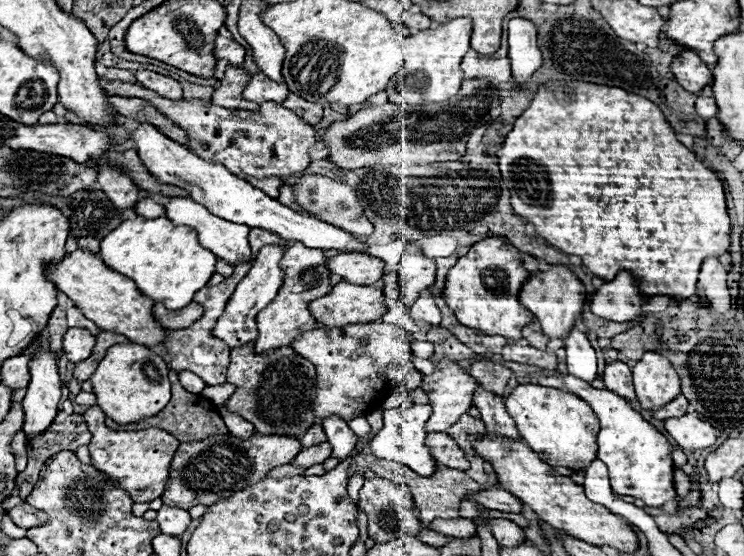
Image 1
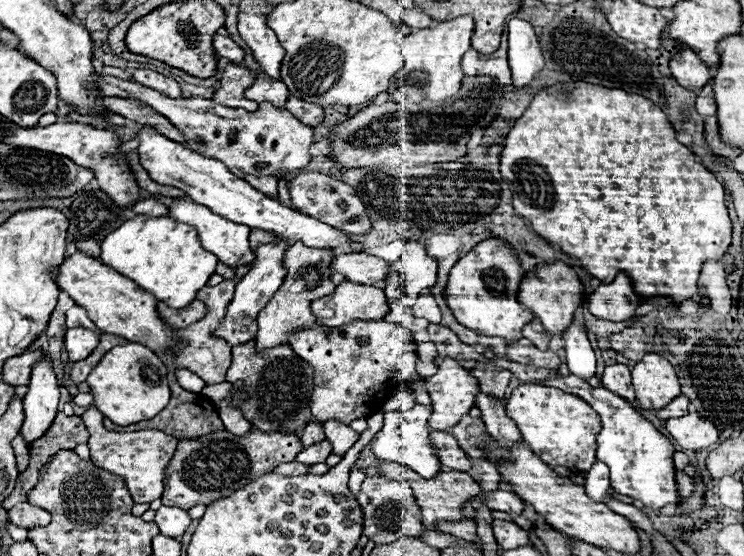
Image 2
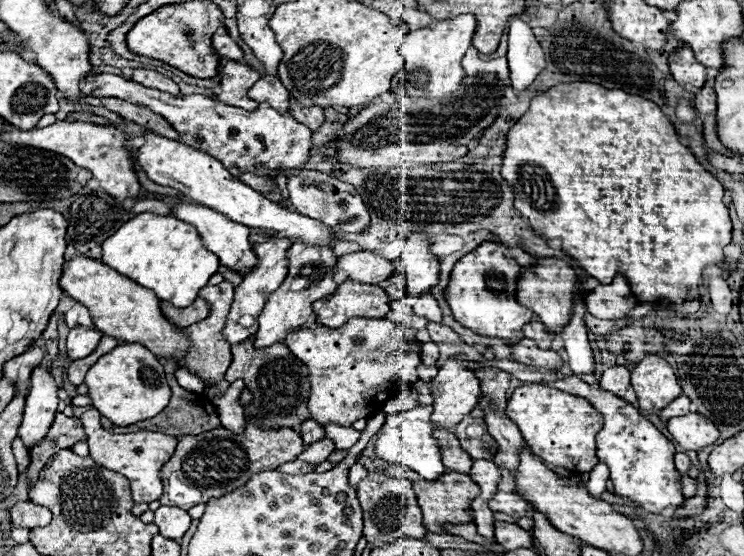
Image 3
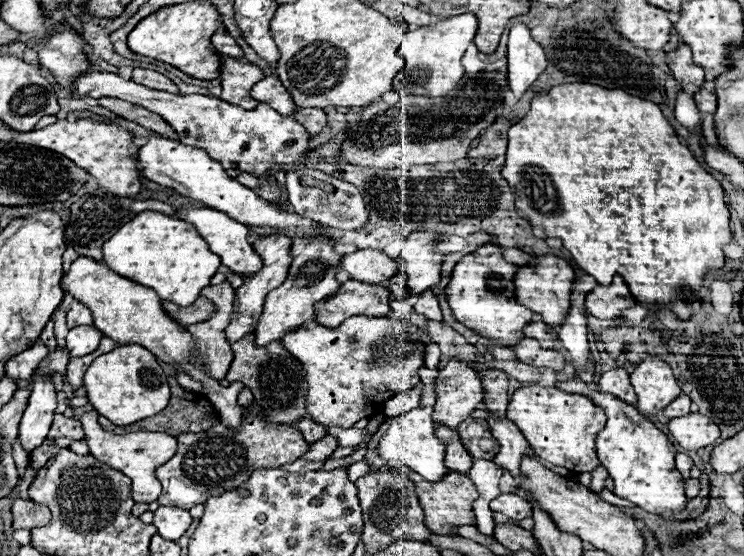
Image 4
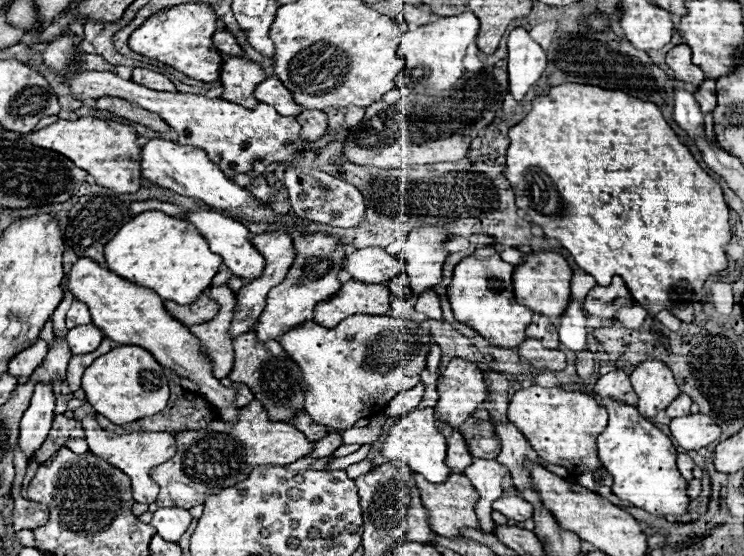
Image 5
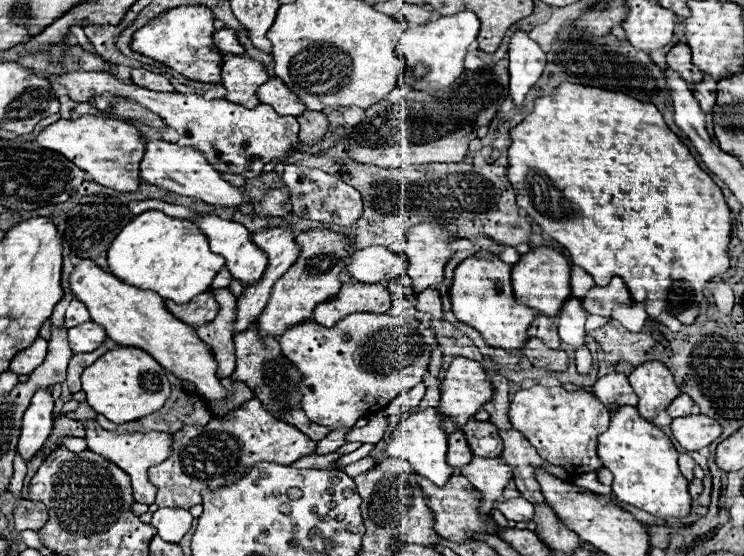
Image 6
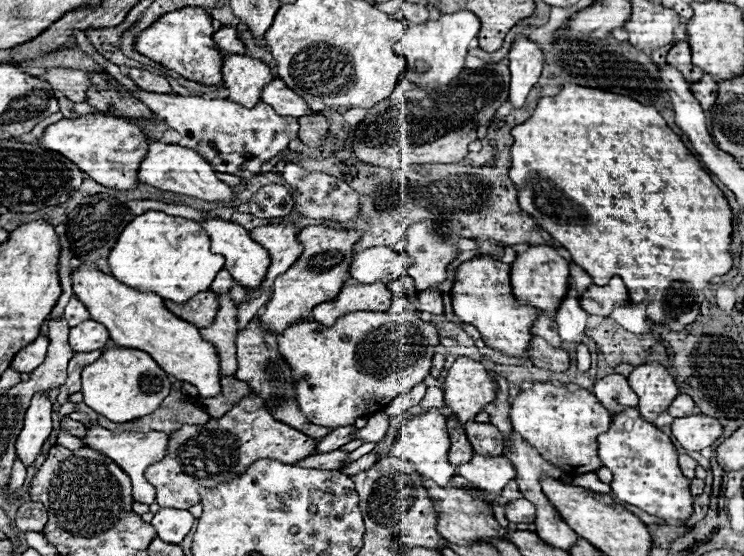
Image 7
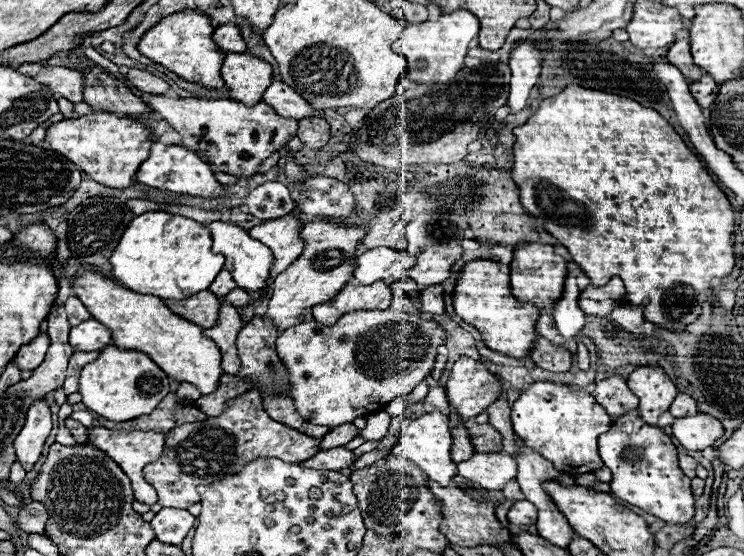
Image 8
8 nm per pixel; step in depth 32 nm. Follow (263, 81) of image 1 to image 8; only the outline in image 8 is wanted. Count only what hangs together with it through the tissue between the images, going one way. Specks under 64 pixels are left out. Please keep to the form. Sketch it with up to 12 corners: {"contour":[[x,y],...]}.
{"contour":[[274,80],[262,100],[280,116],[324,116],[284,82]]}

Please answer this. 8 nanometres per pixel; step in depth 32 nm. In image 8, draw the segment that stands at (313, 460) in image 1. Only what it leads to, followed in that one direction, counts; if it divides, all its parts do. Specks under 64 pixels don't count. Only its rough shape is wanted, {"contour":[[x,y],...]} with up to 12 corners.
{"contour":[[342,424],[322,438],[320,450],[344,446],[360,432]]}

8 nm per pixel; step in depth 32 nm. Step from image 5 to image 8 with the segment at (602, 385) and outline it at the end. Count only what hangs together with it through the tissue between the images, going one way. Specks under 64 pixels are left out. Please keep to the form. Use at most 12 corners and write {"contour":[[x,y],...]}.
{"contour":[[622,376],[596,382],[592,396],[612,420],[638,406]]}

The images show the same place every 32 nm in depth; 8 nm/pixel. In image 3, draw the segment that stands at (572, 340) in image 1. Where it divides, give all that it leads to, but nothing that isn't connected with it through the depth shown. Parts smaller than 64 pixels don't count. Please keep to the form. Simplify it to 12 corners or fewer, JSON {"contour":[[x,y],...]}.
{"contour":[[574,310],[560,336],[576,376],[594,374],[584,314]]}

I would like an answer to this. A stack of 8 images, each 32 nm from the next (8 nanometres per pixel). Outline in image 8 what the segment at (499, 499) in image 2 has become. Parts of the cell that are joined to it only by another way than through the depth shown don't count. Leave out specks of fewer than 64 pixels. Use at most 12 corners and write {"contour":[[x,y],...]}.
{"contour":[[516,500],[508,508],[512,524],[534,524],[536,506]]}

